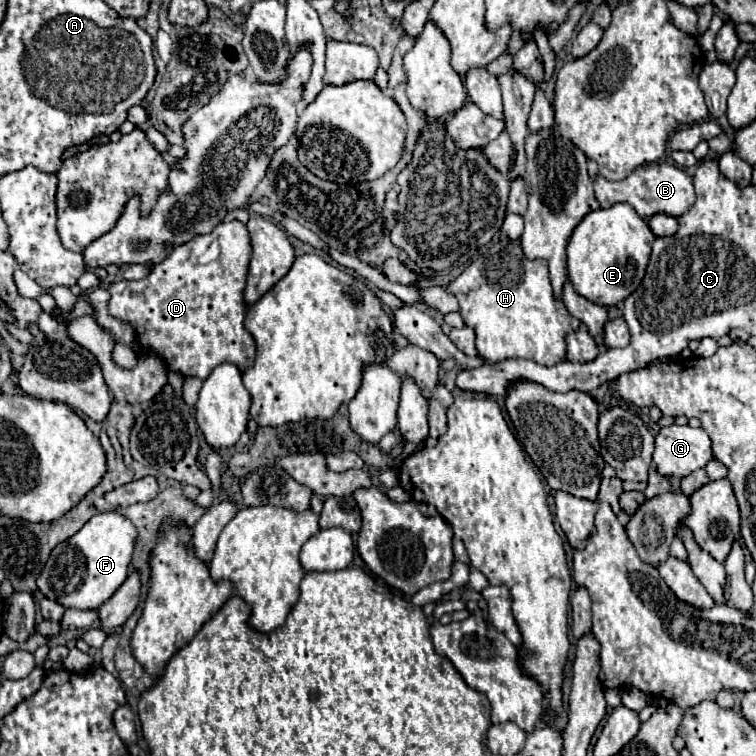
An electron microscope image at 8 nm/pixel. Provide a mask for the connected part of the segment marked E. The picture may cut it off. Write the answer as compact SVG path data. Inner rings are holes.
M613 204L611 208L589 212L573 230L567 246L567 272L575 290L599 306L623 302L645 276L655 234L649 224L629 206Z

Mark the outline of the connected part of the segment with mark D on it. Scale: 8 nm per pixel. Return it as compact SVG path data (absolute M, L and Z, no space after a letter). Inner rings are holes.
M239 220L223 222L213 230L213 234L205 234L201 238L193 238L189 246L177 246L161 266L155 266L143 280L137 282L115 282L109 286L111 300L109 300L109 312L115 318L131 322L135 328L139 344L159 358L165 360L165 364L171 370L181 372L183 376L197 376L205 380L211 370L221 362L235 364L241 372L245 372L249 366L253 366L255 358L255 340L245 330L243 320L247 312L247 304L243 298L245 288L245 276L251 260L251 236L247 230L247 224ZM211 246L217 246L217 254L211 254Z

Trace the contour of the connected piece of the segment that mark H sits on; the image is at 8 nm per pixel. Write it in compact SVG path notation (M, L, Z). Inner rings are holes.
M509 240L507 246L479 256L449 284L449 290L459 300L465 324L477 334L479 356L489 362L527 358L553 366L565 360L565 334L579 330L581 324L553 294L547 262L525 258L519 240Z

